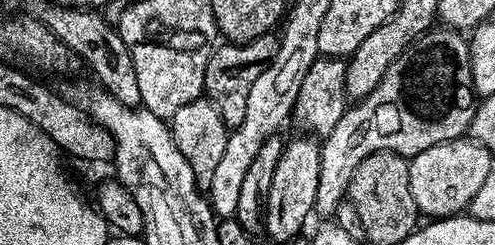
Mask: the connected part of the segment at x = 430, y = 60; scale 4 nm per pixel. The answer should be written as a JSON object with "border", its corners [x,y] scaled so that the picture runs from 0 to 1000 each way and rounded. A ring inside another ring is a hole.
{"border":[[[873,110],[863,131],[853,135],[844,159],[828,184],[802,241],[794,241],[794,257],[778,290],[778,322],[770,322],[770,339],[762,339],[762,355],[754,355],[754,371],[743,396],[719,408],[697,453],[697,469],[689,469],[689,502],[681,502],[681,518],[673,518],[673,535],[665,535],[661,559],[651,563],[648,604],[644,612],[644,645],[648,649],[648,714],[640,747],[640,812],[636,816],[634,865],[661,869],[675,878],[681,845],[701,804],[701,767],[713,731],[713,698],[721,698],[721,665],[729,665],[729,649],[737,649],[745,633],[754,633],[762,616],[778,616],[792,608],[796,624],[808,624],[812,641],[824,649],[838,641],[851,616],[859,616],[867,600],[875,600],[893,576],[925,576],[952,522],[952,490],[964,441],[964,384],[956,355],[956,306],[952,302],[952,261],[947,257],[947,224],[952,220],[952,188],[945,155],[937,147],[925,118],[905,118],[901,110]]]}

